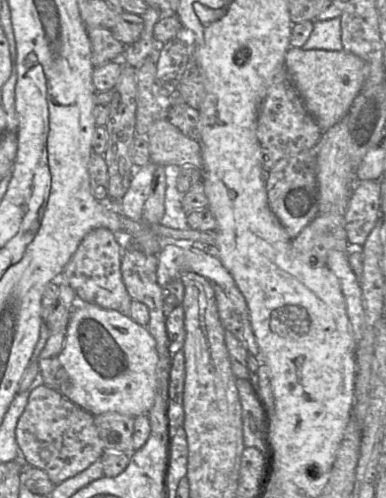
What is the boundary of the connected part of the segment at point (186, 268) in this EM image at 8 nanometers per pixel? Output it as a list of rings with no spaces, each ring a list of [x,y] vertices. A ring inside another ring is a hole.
[[[169,244],[164,246],[156,257],[157,257],[157,273],[156,273],[157,282],[162,288],[172,280],[179,279],[180,275],[183,272],[194,272],[208,279],[212,284],[219,285],[224,290],[226,295],[231,299],[241,318],[243,333],[244,333],[244,341],[246,344],[247,348],[246,350],[248,351],[248,354],[252,354],[255,357],[260,357],[260,349],[251,327],[249,309],[246,300],[241,291],[238,289],[231,274],[222,265],[220,259],[217,256],[209,255],[194,247],[182,248]]]

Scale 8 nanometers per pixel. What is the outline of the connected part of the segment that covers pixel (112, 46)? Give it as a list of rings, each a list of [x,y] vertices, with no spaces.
[[[89,27],[86,30],[91,44],[91,63],[94,68],[121,59],[125,45],[114,38],[111,29]]]

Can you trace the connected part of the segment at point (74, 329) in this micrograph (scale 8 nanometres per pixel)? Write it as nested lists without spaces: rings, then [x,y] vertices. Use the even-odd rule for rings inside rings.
[[[77,302],[70,314],[64,347],[58,355],[58,361],[68,376],[67,384],[62,384],[60,393],[93,416],[105,413],[118,413],[129,417],[147,415],[154,404],[158,364],[156,341],[148,328],[136,323],[130,315],[95,304]]]

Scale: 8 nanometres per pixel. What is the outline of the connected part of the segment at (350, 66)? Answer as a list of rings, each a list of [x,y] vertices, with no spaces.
[[[290,46],[286,52],[285,66],[308,113],[316,121],[321,132],[328,130],[348,114],[368,74],[366,63],[358,56],[344,50],[304,50]]]

